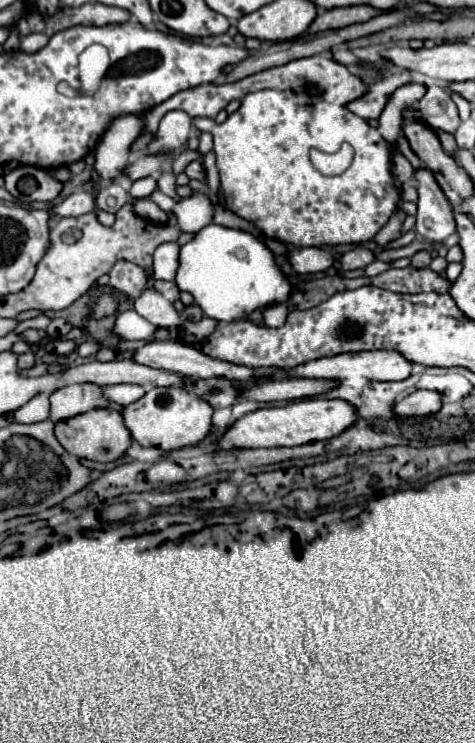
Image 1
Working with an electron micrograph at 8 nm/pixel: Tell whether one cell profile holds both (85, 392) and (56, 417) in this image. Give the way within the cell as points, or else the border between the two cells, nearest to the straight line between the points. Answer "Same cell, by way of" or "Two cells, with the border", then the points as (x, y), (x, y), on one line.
Same cell, by way of (85, 404)

